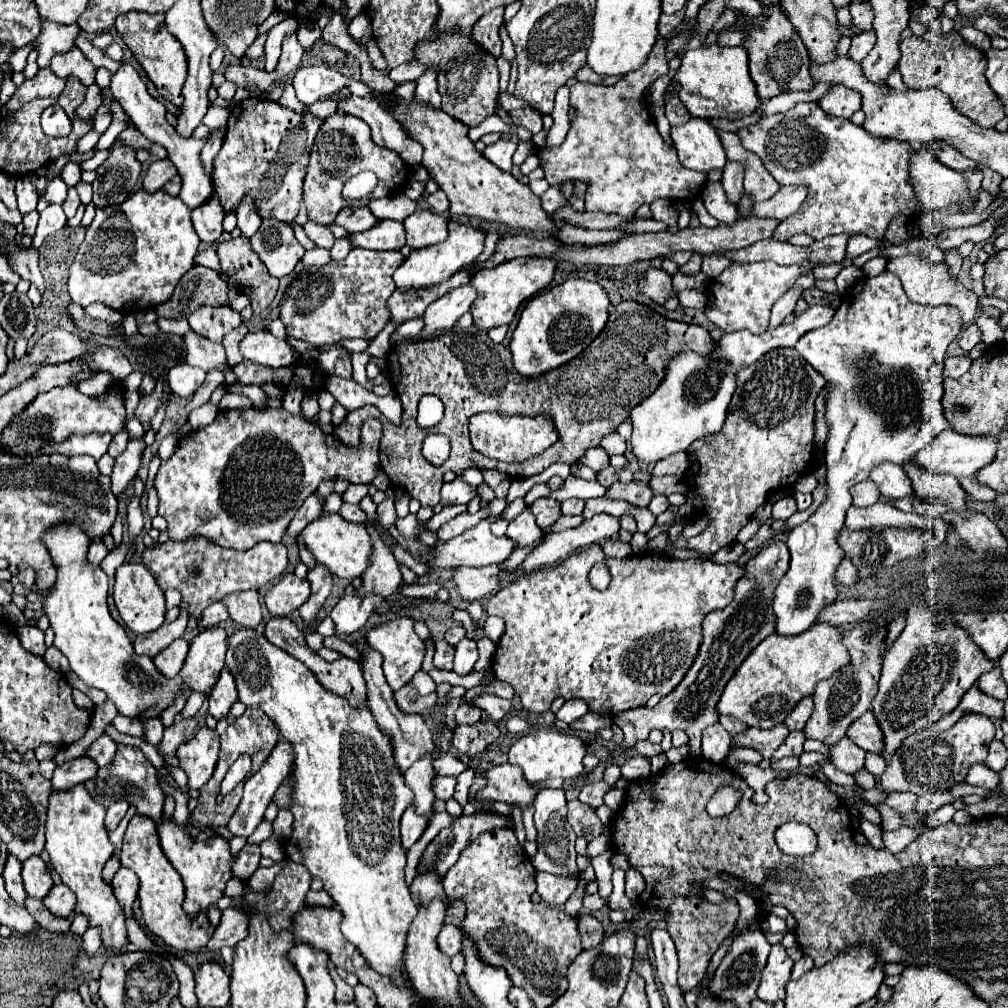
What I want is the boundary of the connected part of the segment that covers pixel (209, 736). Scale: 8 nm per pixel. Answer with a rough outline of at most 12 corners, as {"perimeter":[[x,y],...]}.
{"perimeter":[[203,726],[179,746],[179,766],[189,788],[213,776],[221,738]]}

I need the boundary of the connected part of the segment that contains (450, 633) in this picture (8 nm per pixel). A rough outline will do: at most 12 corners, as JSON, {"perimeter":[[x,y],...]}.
{"perimeter":[[459,624],[447,630],[445,640],[455,646],[467,636],[467,630]]}

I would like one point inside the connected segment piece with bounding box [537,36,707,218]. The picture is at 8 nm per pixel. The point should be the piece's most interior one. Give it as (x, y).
(613, 145)

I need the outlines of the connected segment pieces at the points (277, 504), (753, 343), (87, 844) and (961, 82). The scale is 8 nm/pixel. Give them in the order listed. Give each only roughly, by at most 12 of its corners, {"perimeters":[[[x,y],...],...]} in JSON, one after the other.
{"perimeters":[[[229,410],[155,476],[171,540],[279,542],[323,478],[371,482],[381,422],[341,444]],[[809,306],[765,334],[681,352],[631,410],[631,450],[659,462],[723,428],[735,372],[831,322]],[[85,786],[49,796],[51,864],[75,912],[127,942],[123,908],[101,878],[113,854],[105,808]],[[959,32],[901,42],[909,88],[939,88],[985,128],[1005,118],[985,54]]]}

